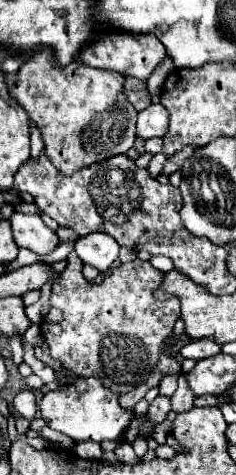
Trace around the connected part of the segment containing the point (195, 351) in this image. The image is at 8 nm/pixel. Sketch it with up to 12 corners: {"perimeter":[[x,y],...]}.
{"perimeter":[[192,339],[180,351],[196,361],[220,353],[214,339]]}

